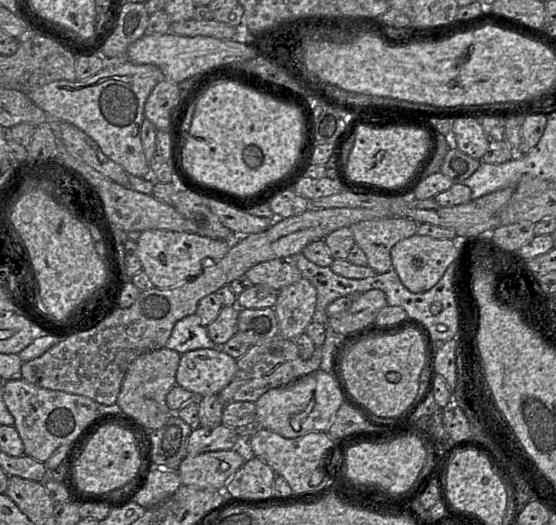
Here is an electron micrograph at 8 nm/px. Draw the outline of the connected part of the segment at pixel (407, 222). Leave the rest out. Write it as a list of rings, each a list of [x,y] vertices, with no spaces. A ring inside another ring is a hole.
[[[408,217],[361,221],[350,228],[355,243],[364,251],[376,274],[392,269],[390,251],[399,241],[417,234],[419,223]]]

